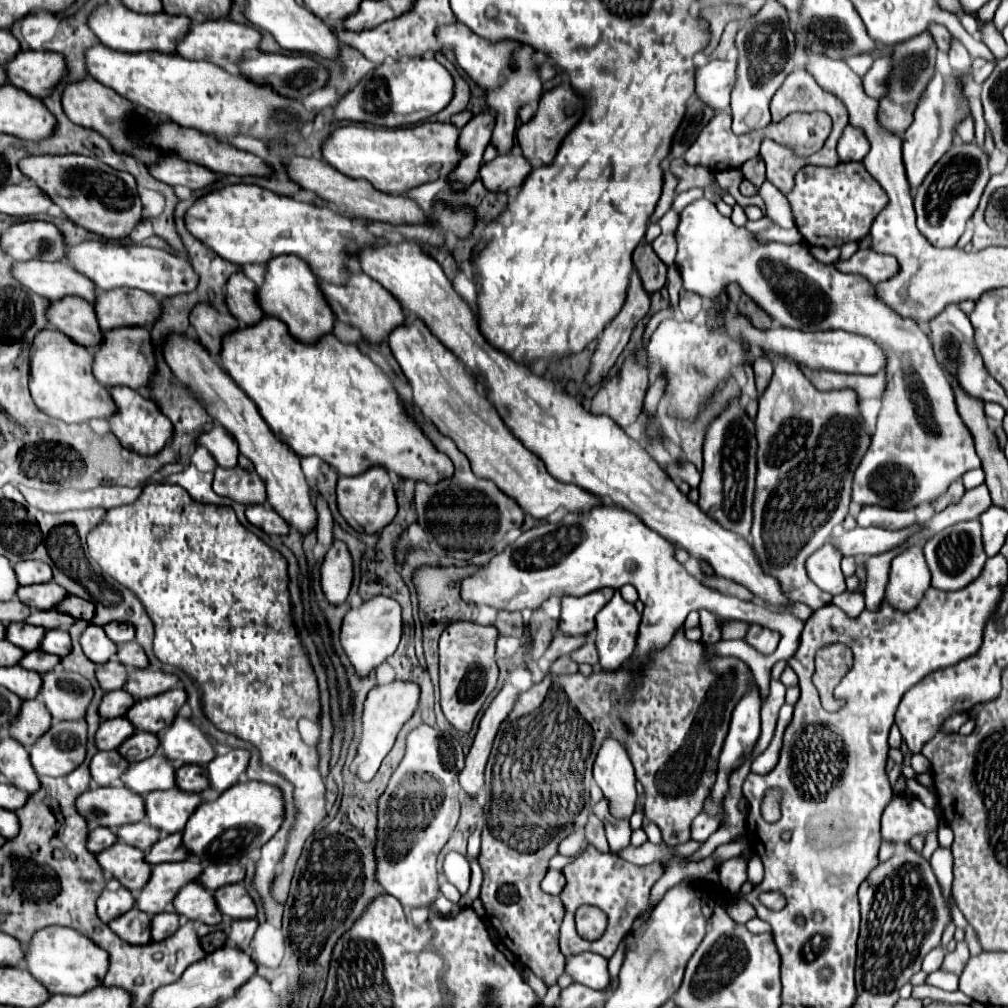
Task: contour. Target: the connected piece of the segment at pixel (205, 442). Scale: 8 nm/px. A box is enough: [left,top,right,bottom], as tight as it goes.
[199,425,239,469]

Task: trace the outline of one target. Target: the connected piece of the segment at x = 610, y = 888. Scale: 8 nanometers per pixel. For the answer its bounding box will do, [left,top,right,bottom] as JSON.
[559,847,663,959]

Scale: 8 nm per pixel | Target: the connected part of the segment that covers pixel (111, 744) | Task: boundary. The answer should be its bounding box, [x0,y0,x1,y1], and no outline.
[95,717,135,751]

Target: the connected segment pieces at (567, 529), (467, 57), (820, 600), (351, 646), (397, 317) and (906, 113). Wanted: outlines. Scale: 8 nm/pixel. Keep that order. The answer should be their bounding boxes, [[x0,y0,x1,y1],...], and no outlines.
[[461,505,803,665],[439,23,541,155],[751,357,871,611],[341,595,403,675],[321,271,407,343],[879,31,937,137]]

